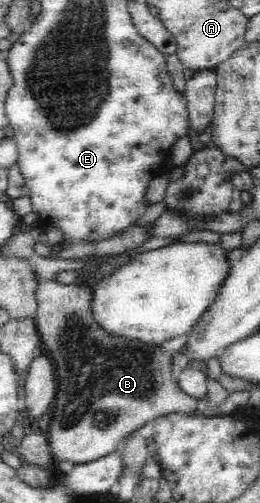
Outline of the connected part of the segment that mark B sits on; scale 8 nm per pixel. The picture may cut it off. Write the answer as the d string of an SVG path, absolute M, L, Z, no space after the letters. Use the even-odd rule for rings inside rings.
M38 274L38 290L37 290L37 311L34 314L34 321L37 326L37 331L40 335L40 342L44 342L44 346L48 348L50 356L52 356L52 362L56 364L56 370L58 370L57 382L57 395L56 395L56 410L52 410L50 429L47 434L51 455L53 456L55 463L60 463L62 460L68 460L74 464L82 464L86 462L92 462L98 460L98 458L106 456L114 451L116 447L122 447L124 439L132 434L135 430L142 428L142 424L152 424L152 420L156 420L158 417L164 416L168 413L192 413L196 409L201 408L200 402L196 398L192 398L181 390L180 383L176 384L172 380L172 360L168 356L162 354L160 346L146 346L146 342L141 342L141 339L122 338L121 336L114 336L109 334L108 330L104 330L100 323L98 323L93 314L93 294L92 288L88 288L87 284L60 284L56 281L46 281ZM96 412L108 412L108 414L120 414L120 416L100 416L100 420L96 418Z

